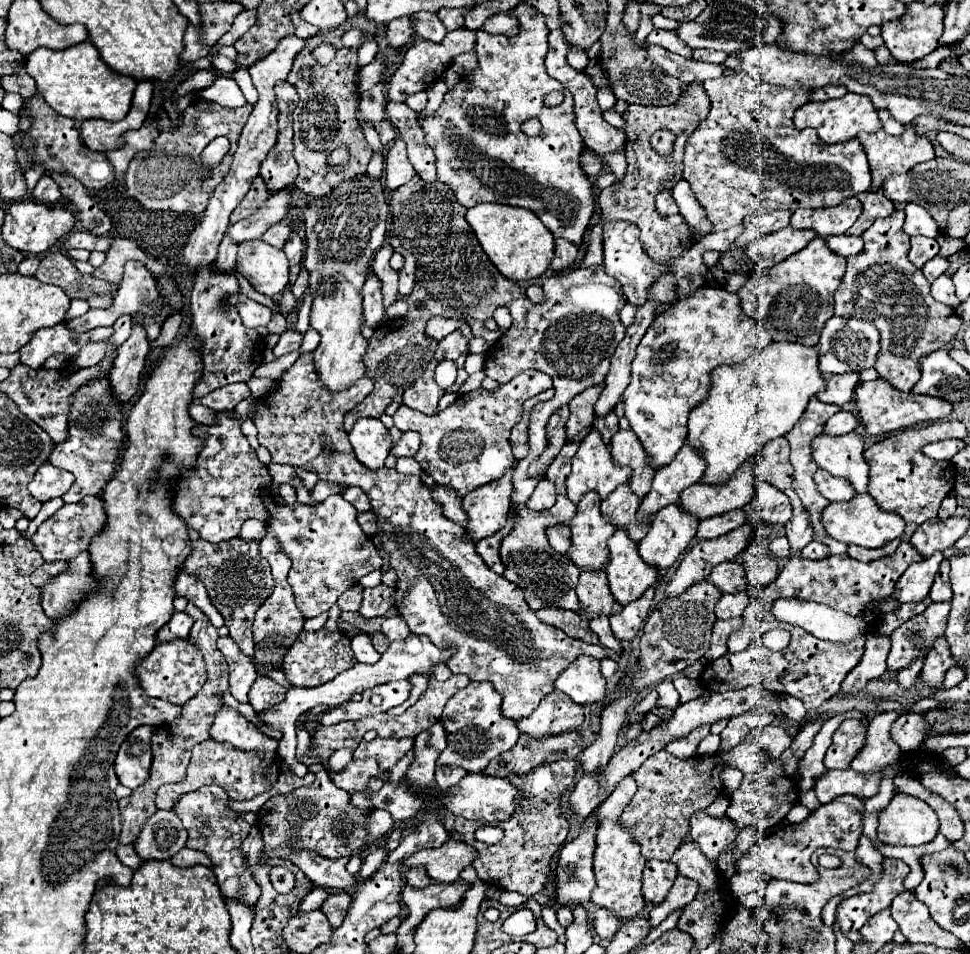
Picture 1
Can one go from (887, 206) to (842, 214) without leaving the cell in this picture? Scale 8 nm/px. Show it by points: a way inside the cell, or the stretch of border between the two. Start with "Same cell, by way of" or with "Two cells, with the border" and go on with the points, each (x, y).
Two cells, with the border (847, 233), (848, 228), (854, 225), (854, 222), (862, 213), (862, 203), (856, 196)

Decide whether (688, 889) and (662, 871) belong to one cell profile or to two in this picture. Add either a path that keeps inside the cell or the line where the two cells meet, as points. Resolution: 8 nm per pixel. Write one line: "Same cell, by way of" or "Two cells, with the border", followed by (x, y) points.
Two cells, with the border (656, 905), (660, 905), (666, 899), (668, 892), (672, 889), (679, 875)

